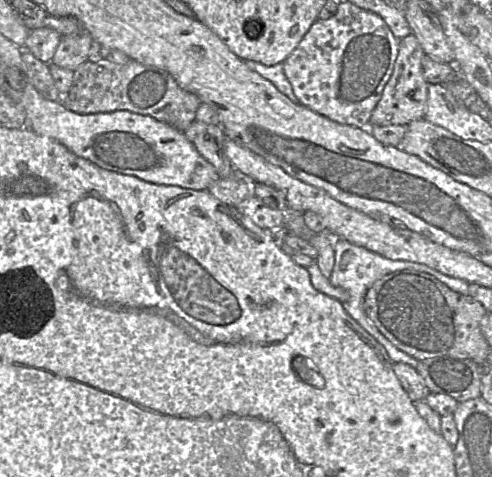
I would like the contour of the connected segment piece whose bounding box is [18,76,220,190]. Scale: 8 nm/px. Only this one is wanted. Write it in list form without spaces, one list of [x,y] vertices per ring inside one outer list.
[[[26,76],[24,90],[18,91],[18,102],[24,108],[29,129],[58,141],[76,156],[102,169],[135,176],[152,184],[193,190],[206,190],[220,178],[213,165],[199,154],[184,132],[151,116],[124,110],[79,114],[65,108],[61,101],[44,99],[27,82]]]

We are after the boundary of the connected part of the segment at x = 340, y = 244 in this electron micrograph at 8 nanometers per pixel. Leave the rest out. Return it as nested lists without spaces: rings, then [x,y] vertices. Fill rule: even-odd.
[[[335,238],[333,243],[333,250],[334,266],[329,280],[331,285],[341,287],[349,293],[349,300],[345,303],[342,303],[342,306],[344,307],[345,311],[384,347],[389,358],[393,363],[408,364],[413,368],[417,369],[419,361],[396,348],[385,336],[383,336],[383,334],[381,334],[381,332],[366,316],[363,309],[363,299],[367,290],[373,285],[374,282],[381,279],[385,275],[402,270],[414,270],[432,275],[453,291],[458,292],[464,296],[470,296],[468,283],[462,279],[447,276],[439,272],[438,270],[435,270],[422,263],[404,260],[391,260],[385,258],[375,252],[369,251],[366,248],[356,246],[342,238]],[[347,251],[352,253],[352,257],[349,263],[344,262],[342,259],[342,255]]]

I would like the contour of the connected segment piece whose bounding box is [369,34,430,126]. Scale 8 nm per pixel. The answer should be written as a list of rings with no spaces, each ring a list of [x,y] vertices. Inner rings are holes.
[[[415,35],[399,40],[399,53],[393,73],[384,87],[382,96],[370,117],[369,126],[408,125],[424,117],[428,84],[423,77],[422,57],[425,55]]]

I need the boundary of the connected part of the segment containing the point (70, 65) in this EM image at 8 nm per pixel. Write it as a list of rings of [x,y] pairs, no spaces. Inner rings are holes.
[[[86,31],[77,36],[61,38],[51,63],[63,69],[77,69],[87,61],[93,38]]]

